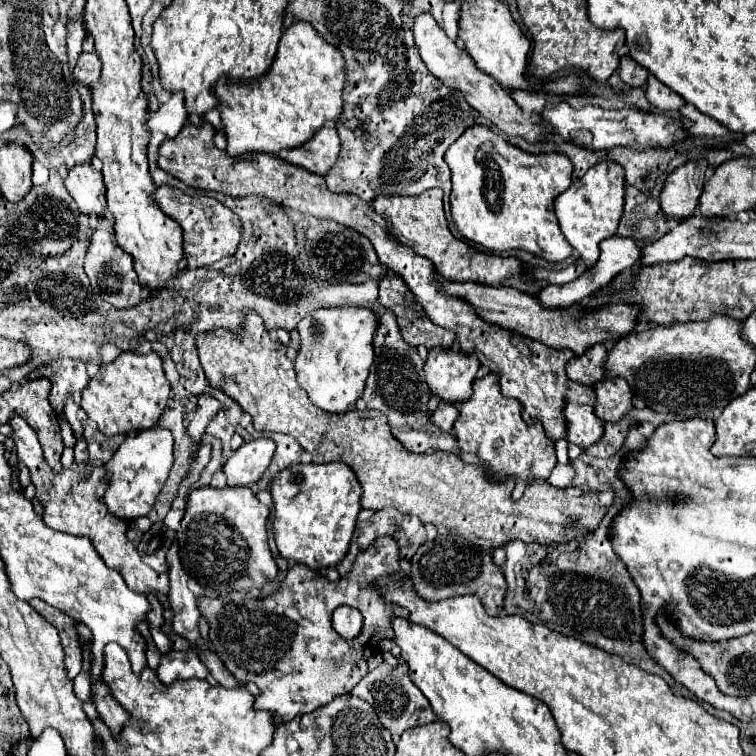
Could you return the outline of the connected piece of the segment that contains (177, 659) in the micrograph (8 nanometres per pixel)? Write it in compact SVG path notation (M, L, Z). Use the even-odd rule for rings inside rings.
M169 651L161 655L161 665L157 669L157 677L165 685L173 683L175 679L205 679L207 675L209 669L205 667L205 663L201 663L195 651Z

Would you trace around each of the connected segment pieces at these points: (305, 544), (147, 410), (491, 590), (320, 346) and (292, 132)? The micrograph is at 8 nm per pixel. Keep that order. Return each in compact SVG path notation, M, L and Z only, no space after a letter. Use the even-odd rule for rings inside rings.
M345 463L291 465L273 481L271 495L275 501L273 533L281 557L315 571L335 567L343 561L361 511L361 485Z
M127 351L121 353L113 363L99 367L97 375L81 393L81 407L89 419L97 423L105 437L127 435L131 431L153 427L165 409L169 393L171 389L169 381L165 379L161 357L157 353L137 355Z
M439 535L433 541L423 543L411 559L411 583L413 589L425 601L443 601L457 595L477 595L485 613L497 617L503 609L503 597L507 591L501 569L493 563L491 551L477 547L465 539Z
M335 307L317 309L299 323L301 349L295 363L299 385L309 393L309 399L327 413L347 413L355 409L357 399L365 391L369 367L373 363L373 333L377 317L369 309Z
M307 21L293 23L287 31L283 31L275 61L265 77L257 79L251 85L243 85L243 83L229 85L225 79L217 83L215 93L219 97L221 121L225 125L225 135L227 135L227 153L233 157L245 155L245 153L273 153L275 155L281 149L301 147L325 123L335 123L337 119L341 119L341 111L343 111L341 95L343 95L345 79L347 75L345 75L343 55L337 53L331 43L325 43L321 35L317 35L317 29L311 23Z

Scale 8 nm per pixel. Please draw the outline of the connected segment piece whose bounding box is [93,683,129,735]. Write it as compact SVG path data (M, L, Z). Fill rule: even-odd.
M105 683L93 685L93 703L97 707L99 717L113 731L113 735L117 735L123 729L125 721L129 719L129 713L115 699L111 699L111 693Z

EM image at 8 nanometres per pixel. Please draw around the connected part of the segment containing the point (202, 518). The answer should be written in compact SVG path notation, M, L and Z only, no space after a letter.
M249 487L195 489L187 497L185 517L177 531L181 563L207 593L225 595L229 591L251 593L279 575L267 541L269 507L265 507Z

